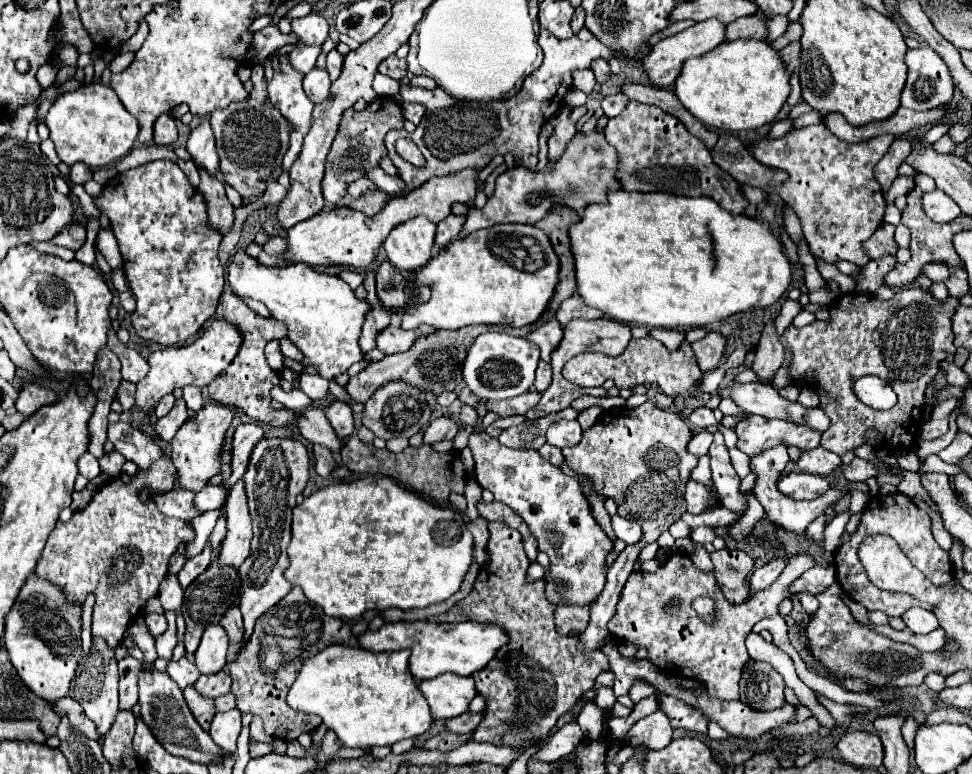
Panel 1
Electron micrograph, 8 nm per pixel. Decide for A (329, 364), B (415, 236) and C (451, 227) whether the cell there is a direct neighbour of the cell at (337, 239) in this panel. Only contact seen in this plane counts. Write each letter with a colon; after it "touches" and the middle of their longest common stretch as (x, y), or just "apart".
A: touches (301, 262)
B: touches (408, 220)
C: touches (444, 218)

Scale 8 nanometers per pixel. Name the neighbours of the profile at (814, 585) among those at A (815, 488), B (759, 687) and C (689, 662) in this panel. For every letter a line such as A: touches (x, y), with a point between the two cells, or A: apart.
A: apart
B: apart
C: touches (799, 576)

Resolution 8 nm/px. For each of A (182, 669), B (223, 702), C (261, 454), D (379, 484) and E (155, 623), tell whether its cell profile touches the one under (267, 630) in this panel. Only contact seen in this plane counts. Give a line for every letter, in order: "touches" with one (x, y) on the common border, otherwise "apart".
A: apart
B: touches (235, 698)
C: touches (265, 611)
D: touches (317, 604)
E: apart

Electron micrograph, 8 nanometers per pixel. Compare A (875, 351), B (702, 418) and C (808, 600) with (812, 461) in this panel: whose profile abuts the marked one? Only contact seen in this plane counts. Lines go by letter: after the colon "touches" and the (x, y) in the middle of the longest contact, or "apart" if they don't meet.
A: touches (830, 450)
B: apart
C: apart

